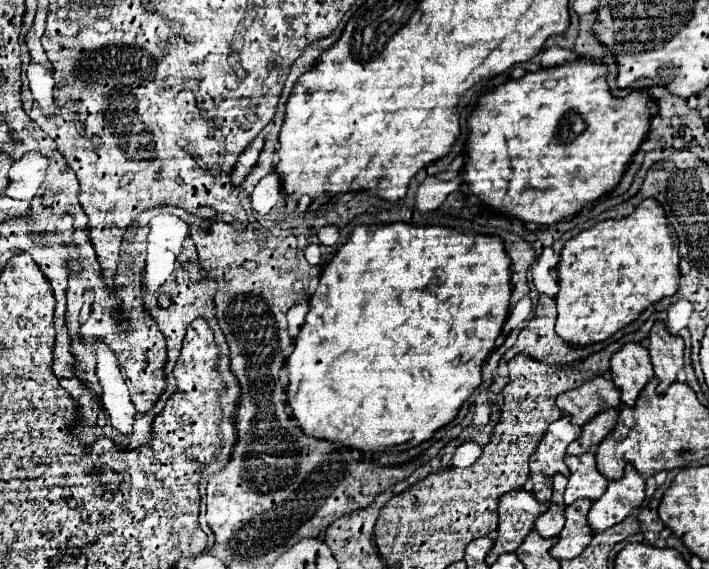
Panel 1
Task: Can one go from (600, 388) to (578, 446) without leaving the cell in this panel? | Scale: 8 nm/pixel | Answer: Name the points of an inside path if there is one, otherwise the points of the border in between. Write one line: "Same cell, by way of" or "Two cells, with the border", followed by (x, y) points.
Two cells, with the border (582, 427), (584, 426), (584, 424), (587, 424), (592, 418), (594, 418), (594, 416), (599, 415), (600, 412), (609, 411), (609, 409), (618, 409)

